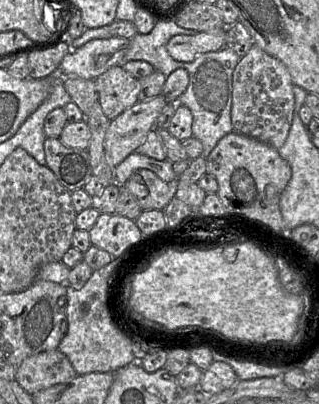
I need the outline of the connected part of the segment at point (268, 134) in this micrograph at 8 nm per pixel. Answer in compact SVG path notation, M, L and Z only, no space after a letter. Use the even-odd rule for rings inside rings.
M253 44L233 71L231 123L233 131L279 149L285 143L295 108L293 82L287 67Z

